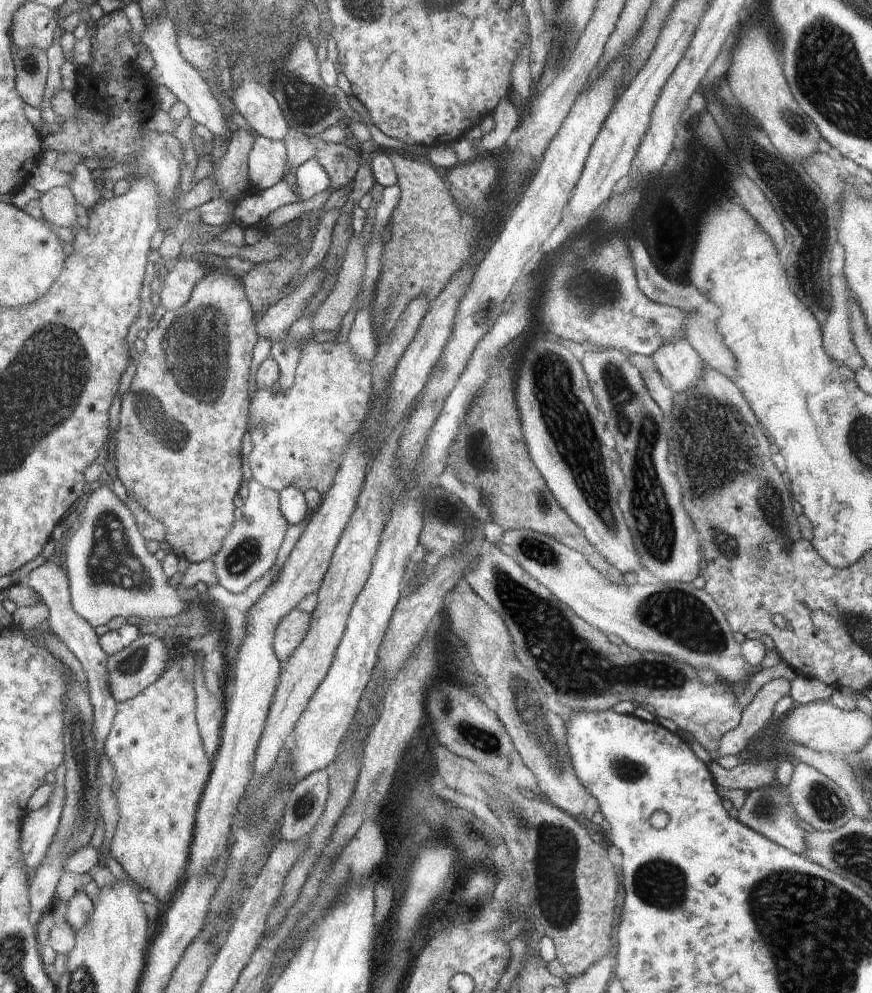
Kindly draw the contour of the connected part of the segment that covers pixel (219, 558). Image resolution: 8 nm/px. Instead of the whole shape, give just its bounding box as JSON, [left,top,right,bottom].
[215,480,288,593]

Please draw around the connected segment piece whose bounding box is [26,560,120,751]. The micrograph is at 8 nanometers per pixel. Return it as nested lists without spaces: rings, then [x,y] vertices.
[[[48,560],[41,567],[34,569],[26,582],[41,594],[43,604],[51,608],[49,625],[52,630],[72,650],[84,666],[89,682],[89,693],[95,706],[94,732],[97,738],[98,751],[98,749],[101,749],[104,740],[106,746],[106,740],[115,728],[115,720],[120,707],[120,703],[111,689],[109,654],[103,649],[101,638],[96,634],[96,627],[74,610],[69,574],[65,566],[58,566],[56,562]]]

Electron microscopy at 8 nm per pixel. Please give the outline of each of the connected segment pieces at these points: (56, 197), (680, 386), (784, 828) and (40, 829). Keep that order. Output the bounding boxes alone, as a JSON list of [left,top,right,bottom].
[[40,186,79,228],[651,337,706,393],[737,783,806,856],[23,783,67,875]]

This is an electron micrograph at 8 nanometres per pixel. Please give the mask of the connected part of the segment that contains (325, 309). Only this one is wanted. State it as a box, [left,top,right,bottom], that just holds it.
[313,233,365,332]

